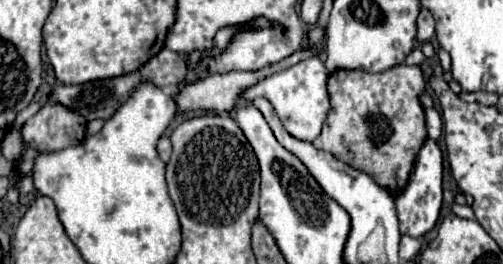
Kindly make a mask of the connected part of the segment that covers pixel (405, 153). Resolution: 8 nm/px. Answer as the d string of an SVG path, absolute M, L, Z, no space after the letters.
M398 65L398 67L392 67L382 73L366 73L364 69L332 71L328 77L328 93L330 93L332 109L328 113L328 119L324 123L320 137L314 141L314 147L332 153L336 159L348 163L350 167L354 167L358 171L364 171L380 187L384 187L392 195L398 195L408 185L416 155L418 155L420 147L424 145L424 141L428 139L424 109L420 103L420 95L424 93L424 89L426 89L426 81L422 77L420 67Z

